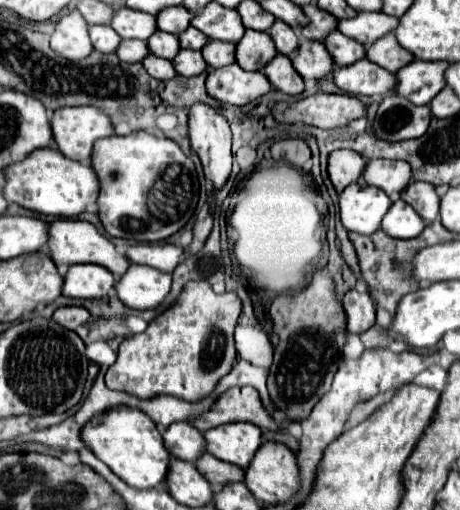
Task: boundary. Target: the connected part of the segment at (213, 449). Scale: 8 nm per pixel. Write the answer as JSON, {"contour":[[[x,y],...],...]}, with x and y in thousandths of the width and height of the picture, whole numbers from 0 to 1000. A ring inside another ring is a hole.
{"contour":[[[502,827],[472,843],[450,843],[446,863],[454,890],[528,922],[537,922],[572,871],[567,839],[541,827]]]}

